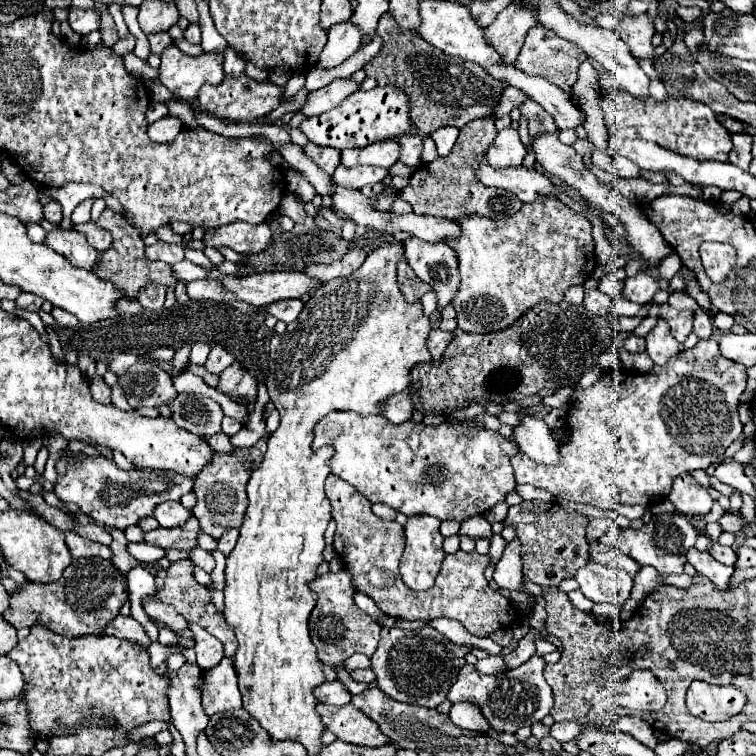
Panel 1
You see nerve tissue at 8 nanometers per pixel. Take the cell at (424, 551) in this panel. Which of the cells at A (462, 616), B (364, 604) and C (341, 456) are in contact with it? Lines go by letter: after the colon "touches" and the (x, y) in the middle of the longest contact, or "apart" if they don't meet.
A: touches (400, 561)
B: apart
C: touches (426, 513)

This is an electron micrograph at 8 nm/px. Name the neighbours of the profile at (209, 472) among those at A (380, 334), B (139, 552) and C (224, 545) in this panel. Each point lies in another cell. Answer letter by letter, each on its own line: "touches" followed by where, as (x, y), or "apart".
A: touches (247, 482)
B: apart
C: touches (226, 531)

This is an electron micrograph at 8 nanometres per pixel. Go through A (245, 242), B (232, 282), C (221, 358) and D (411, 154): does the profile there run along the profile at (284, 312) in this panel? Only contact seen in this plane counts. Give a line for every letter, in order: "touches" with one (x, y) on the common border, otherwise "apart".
A: apart
B: touches (282, 298)
C: apart
D: apart

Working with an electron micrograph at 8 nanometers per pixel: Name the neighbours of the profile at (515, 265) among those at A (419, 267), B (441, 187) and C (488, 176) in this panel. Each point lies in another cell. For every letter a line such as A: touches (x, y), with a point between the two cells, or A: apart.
A: touches (458, 269)
B: touches (492, 219)
C: touches (540, 198)

